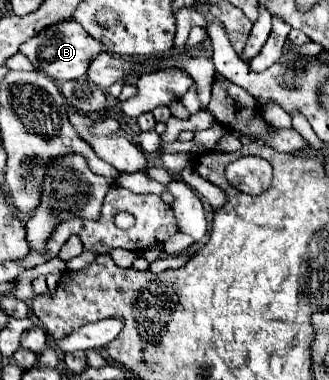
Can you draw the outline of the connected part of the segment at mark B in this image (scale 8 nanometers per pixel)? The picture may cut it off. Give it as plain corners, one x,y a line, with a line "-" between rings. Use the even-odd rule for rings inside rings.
62,21
60,25
54,25
52,29
44,29
44,33
38,33
36,37
28,39
24,45
20,45
20,51
30,59
34,69
44,71
44,75
52,77
54,81
72,81
86,75
88,63
92,61
92,57
96,57
102,51
102,45
94,37
86,35
80,23

